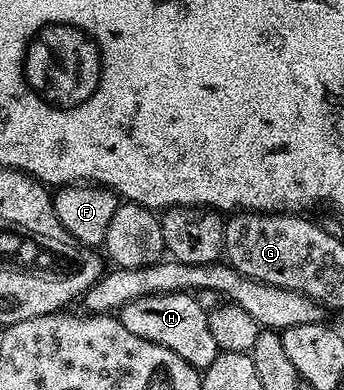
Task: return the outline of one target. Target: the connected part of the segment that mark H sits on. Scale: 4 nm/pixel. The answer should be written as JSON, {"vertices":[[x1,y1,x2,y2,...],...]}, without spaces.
{"vertices":[[191,292,146,295,126,303,118,310,120,322,122,327,126,327,126,331,134,331,134,335,142,339,150,339,162,347,170,347,174,355,186,359,186,363,201,371,210,367,210,363,214,363,214,359,222,352,218,343,214,343,208,314,209,310,202,308]]}

